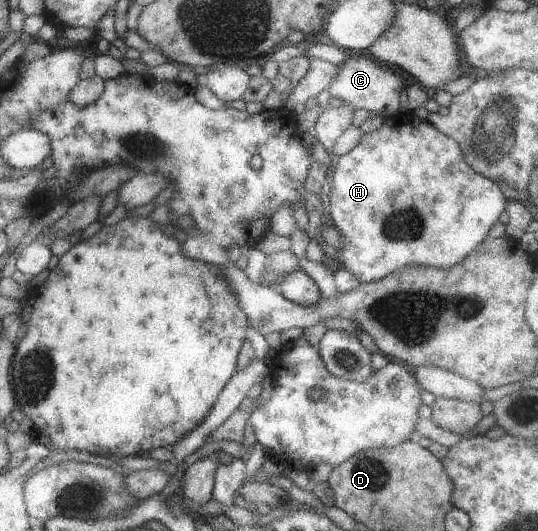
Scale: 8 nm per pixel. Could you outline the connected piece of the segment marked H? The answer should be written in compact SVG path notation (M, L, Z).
M397 111L382 120L381 126L368 133L363 133L359 142L349 152L340 157L333 158L331 165L331 177L329 178L329 223L337 229L342 236L342 245L339 249L341 255L341 268L353 274L359 282L369 282L383 278L386 274L402 269L404 266L435 266L435 268L447 268L457 264L461 258L465 258L487 234L487 230L495 224L499 214L504 209L506 199L503 197L500 187L491 179L485 178L473 172L465 161L459 145L453 138L439 132L427 120L422 120L412 112L402 113Z

